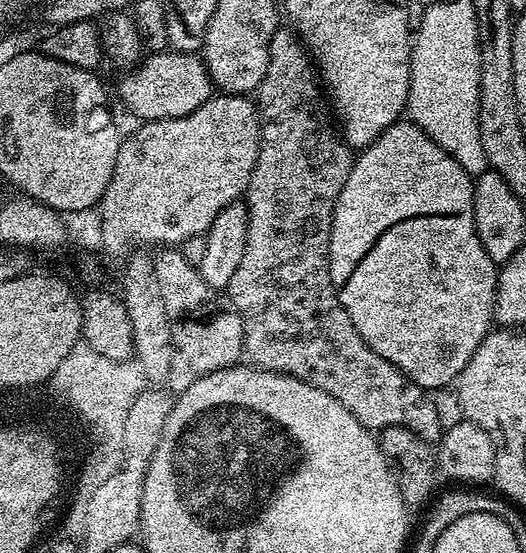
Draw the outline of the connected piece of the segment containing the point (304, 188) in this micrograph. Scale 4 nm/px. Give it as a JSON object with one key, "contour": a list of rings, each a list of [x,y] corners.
{"contour":[[[277,28],[270,39],[266,75],[254,94],[254,100],[260,115],[260,150],[246,190],[246,252],[242,254],[242,263],[238,263],[238,271],[234,271],[234,279],[230,279],[226,290],[227,300],[240,313],[244,324],[247,360],[258,369],[285,373],[326,391],[326,395],[338,399],[338,403],[342,403],[342,407],[368,429],[406,427],[426,442],[439,442],[442,430],[429,390],[411,381],[401,369],[364,344],[362,335],[358,335],[354,323],[350,323],[350,315],[346,315],[336,294],[328,266],[332,216],[338,195],[352,170],[354,153],[341,134],[333,126],[333,130],[328,126],[328,117],[324,114],[325,98],[313,62],[295,29]]]}

